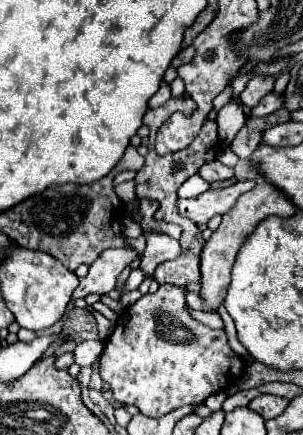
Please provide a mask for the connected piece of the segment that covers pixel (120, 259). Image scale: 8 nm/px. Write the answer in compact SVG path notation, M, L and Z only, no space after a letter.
M109 248L99 254L99 258L89 266L89 274L81 278L79 286L73 292L71 302L85 298L87 294L107 294L115 288L117 276L121 270L135 260L137 252L133 248Z

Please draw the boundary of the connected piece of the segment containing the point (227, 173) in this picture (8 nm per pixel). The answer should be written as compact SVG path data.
M213 160L213 162L205 164L205 166L201 166L199 176L201 176L203 180L207 180L207 182L221 182L221 180L229 180L229 178L233 178L233 168L223 166L221 162Z

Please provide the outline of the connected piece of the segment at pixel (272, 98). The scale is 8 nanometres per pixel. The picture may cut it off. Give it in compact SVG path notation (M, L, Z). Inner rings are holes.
M271 92L269 96L265 96L265 98L259 102L259 106L255 106L255 108L251 110L251 116L269 116L269 114L273 114L275 110L283 108L283 104L285 104L283 94Z

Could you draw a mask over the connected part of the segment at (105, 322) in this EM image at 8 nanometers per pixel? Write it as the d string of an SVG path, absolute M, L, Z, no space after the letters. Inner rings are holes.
M94 310L92 314L97 322L99 339L101 341L107 340L113 332L114 325L99 312Z

